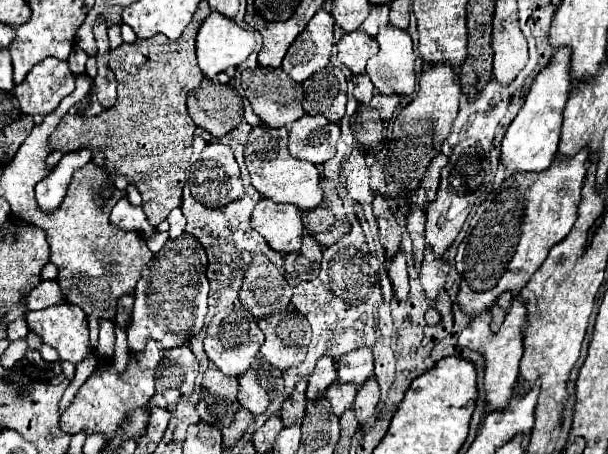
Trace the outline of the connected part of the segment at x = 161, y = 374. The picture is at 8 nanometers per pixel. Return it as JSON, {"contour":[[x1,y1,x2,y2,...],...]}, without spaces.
{"contour":[[187,344,165,350,161,364,155,368,155,388,169,404,181,396,189,396,197,378,197,360]]}

